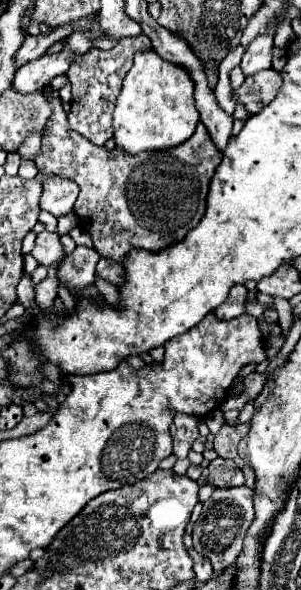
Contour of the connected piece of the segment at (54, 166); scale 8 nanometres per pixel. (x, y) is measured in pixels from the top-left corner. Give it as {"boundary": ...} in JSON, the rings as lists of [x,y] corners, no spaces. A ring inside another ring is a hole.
{"boundary":[[[47,88],[47,94],[53,102],[53,116],[47,124],[35,166],[41,174],[69,178],[79,184],[81,192],[75,202],[75,214],[87,221],[95,250],[101,256],[121,262],[133,246],[161,250],[185,238],[193,228],[193,220],[201,220],[205,212],[209,180],[221,162],[221,152],[217,152],[215,142],[209,138],[205,124],[199,122],[189,142],[181,146],[129,156],[119,148],[109,152],[103,146],[93,146],[93,142],[71,130],[59,94],[53,88]]]}

